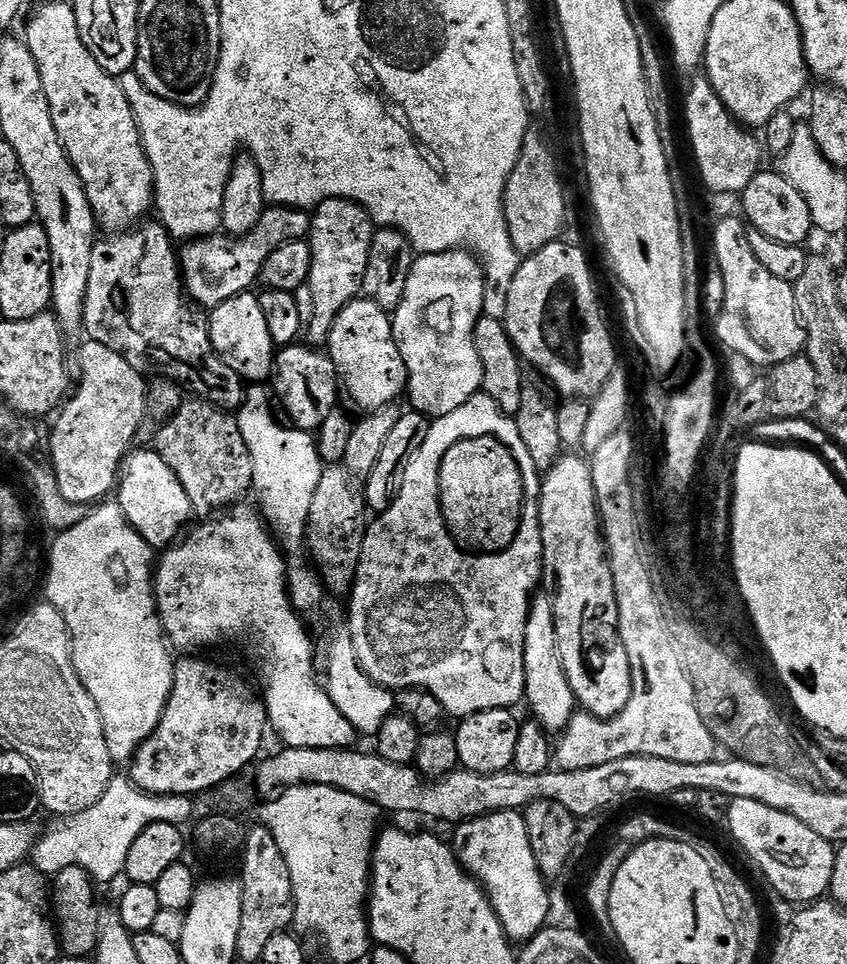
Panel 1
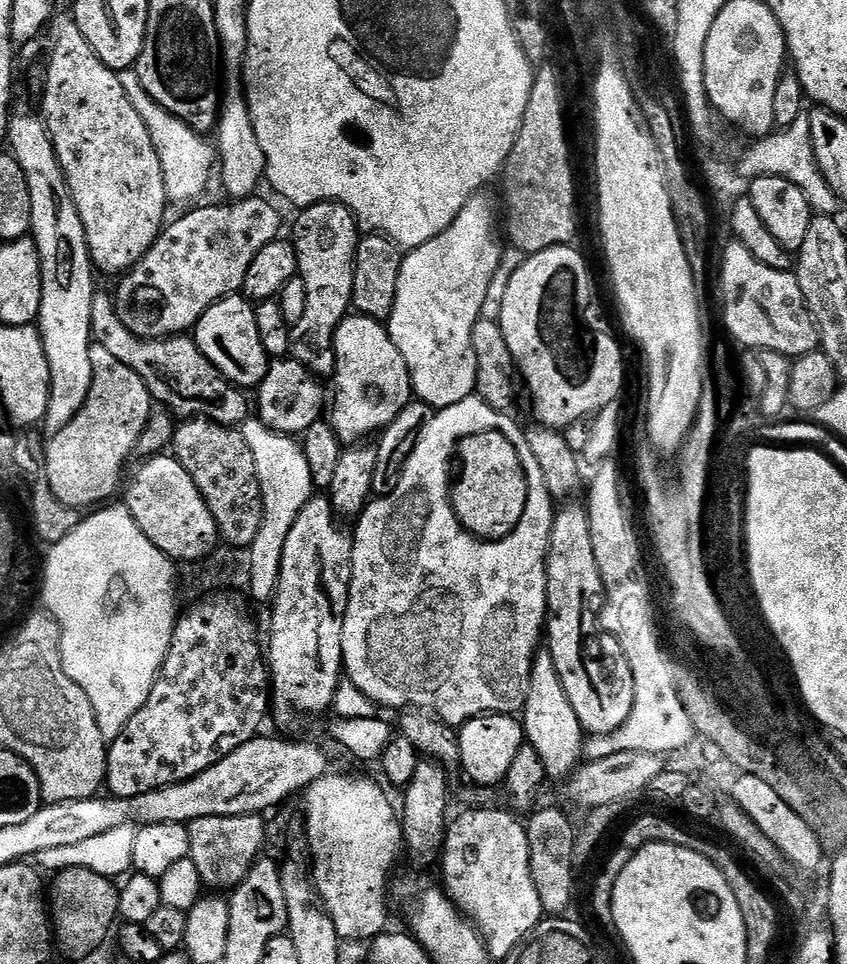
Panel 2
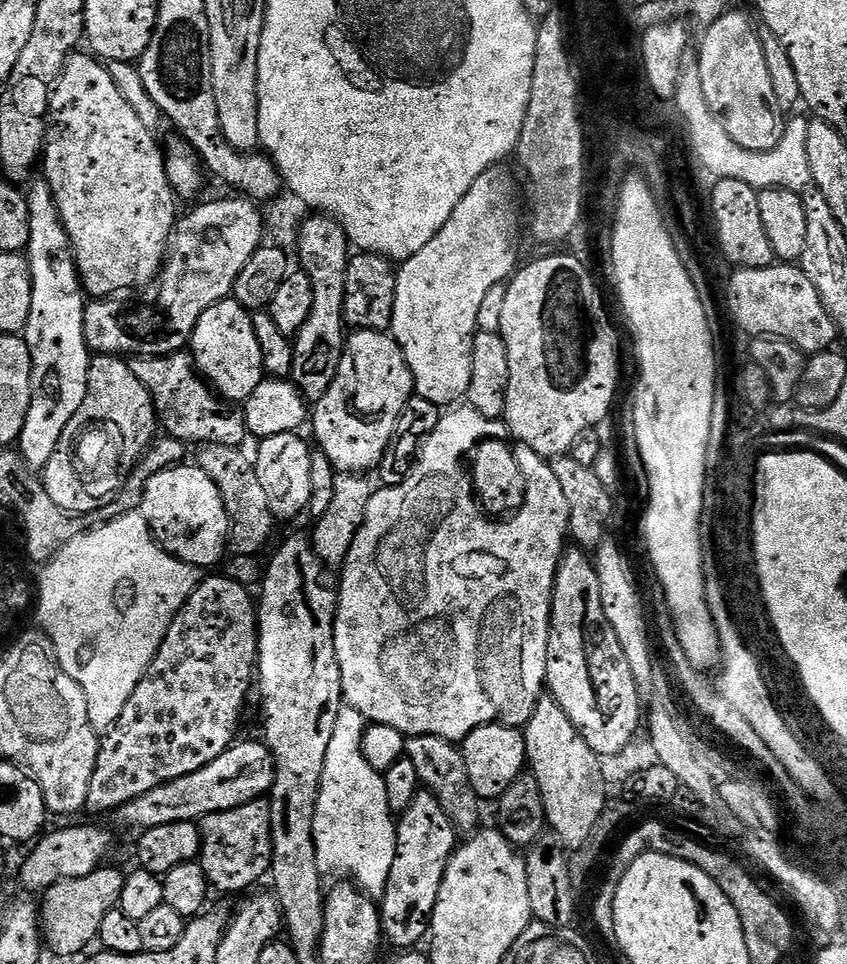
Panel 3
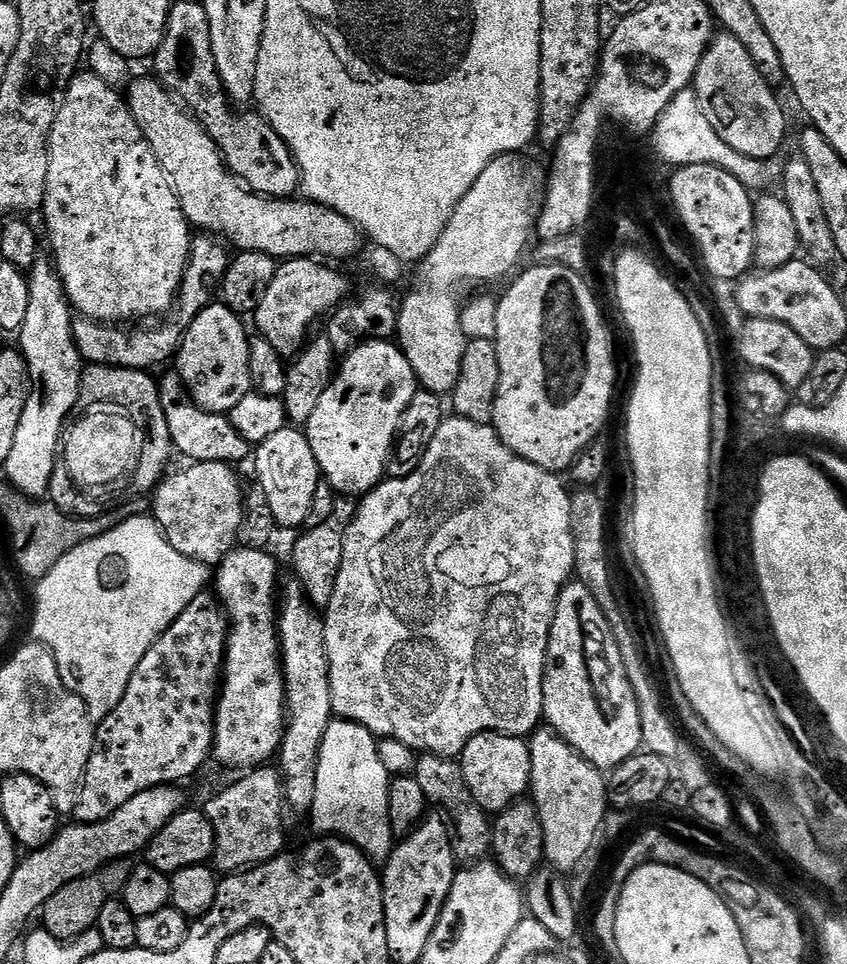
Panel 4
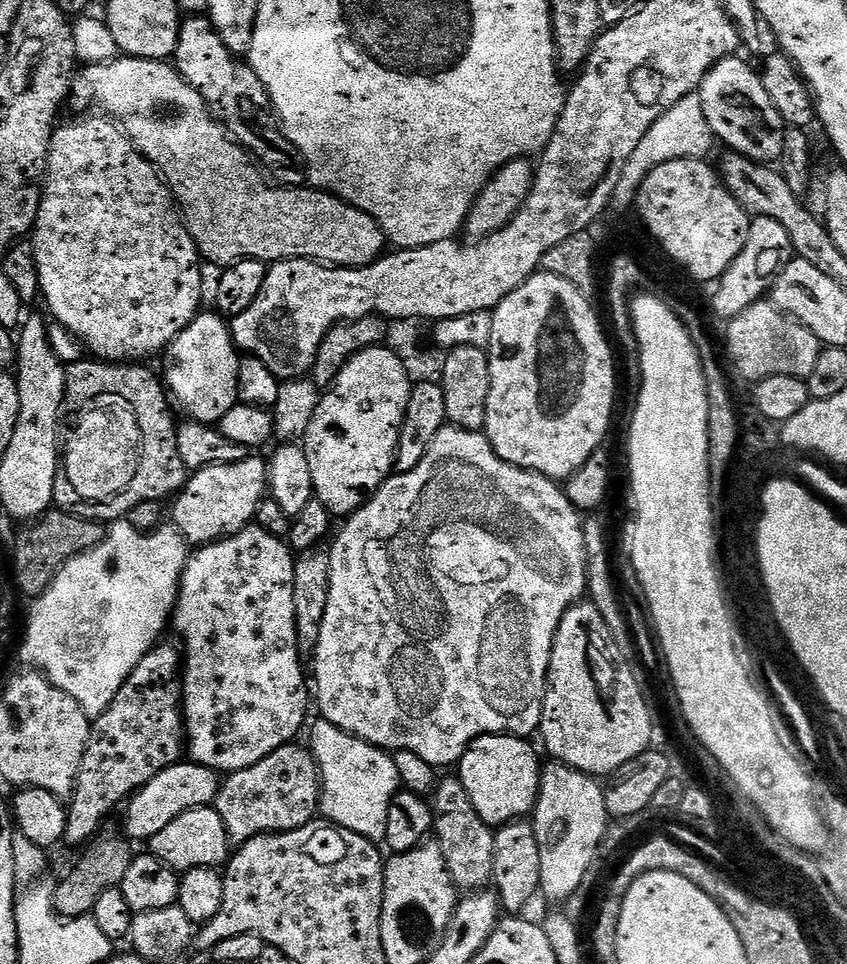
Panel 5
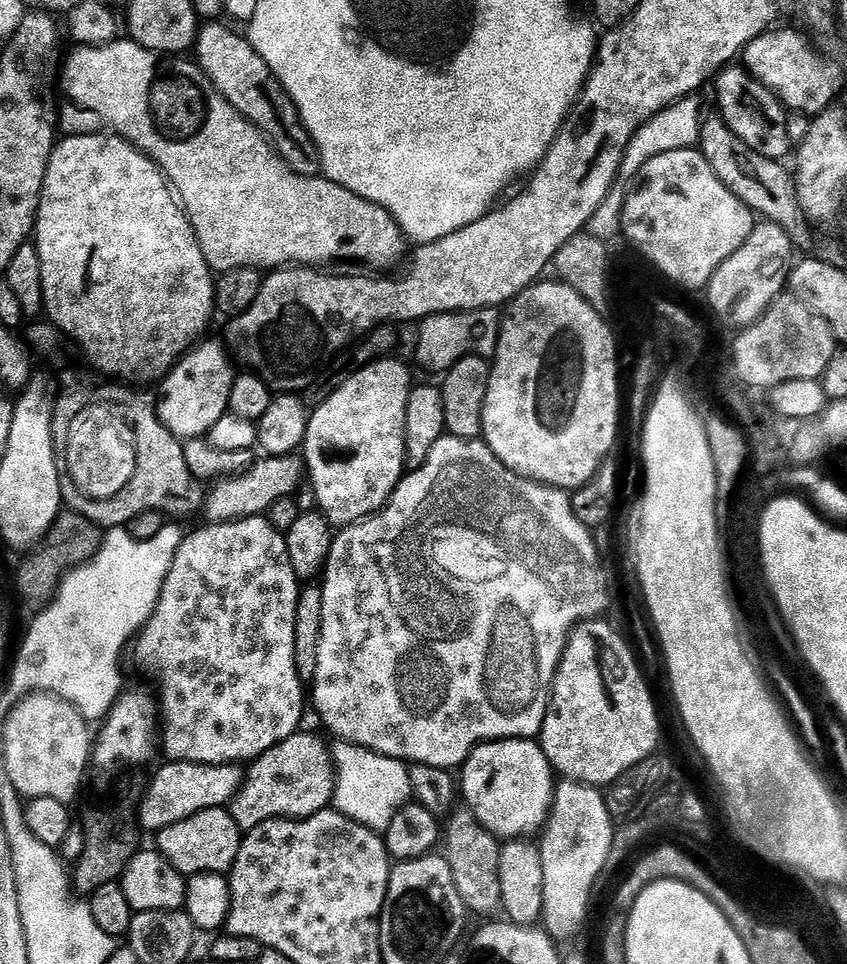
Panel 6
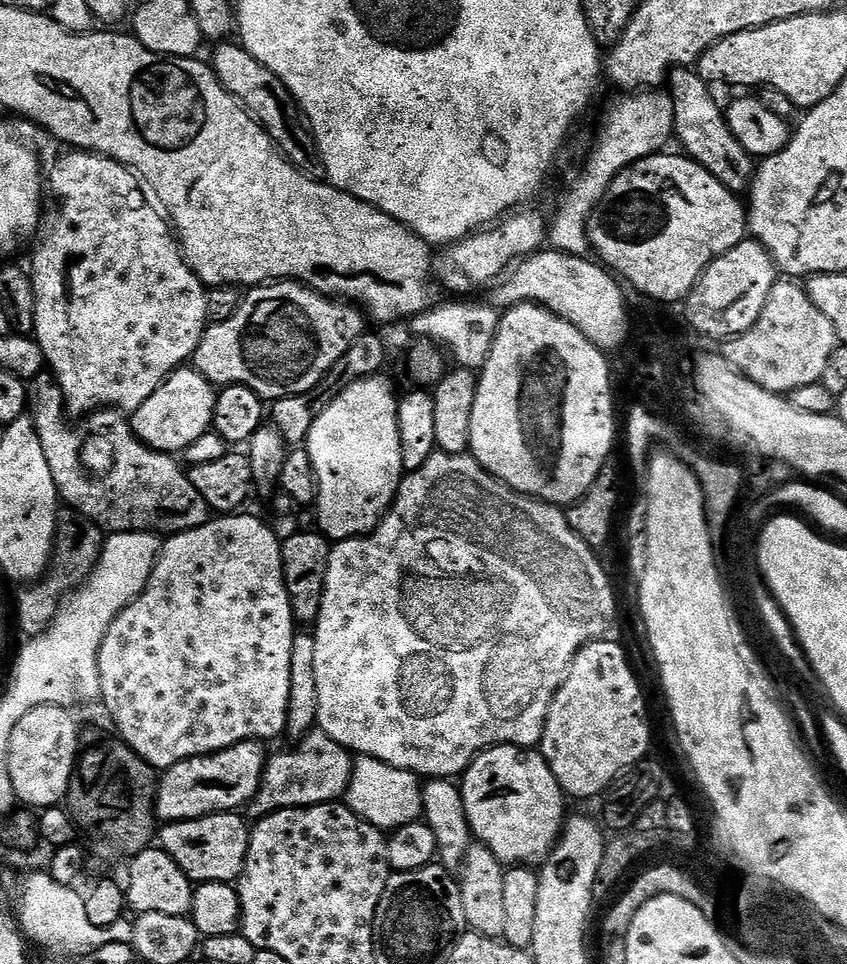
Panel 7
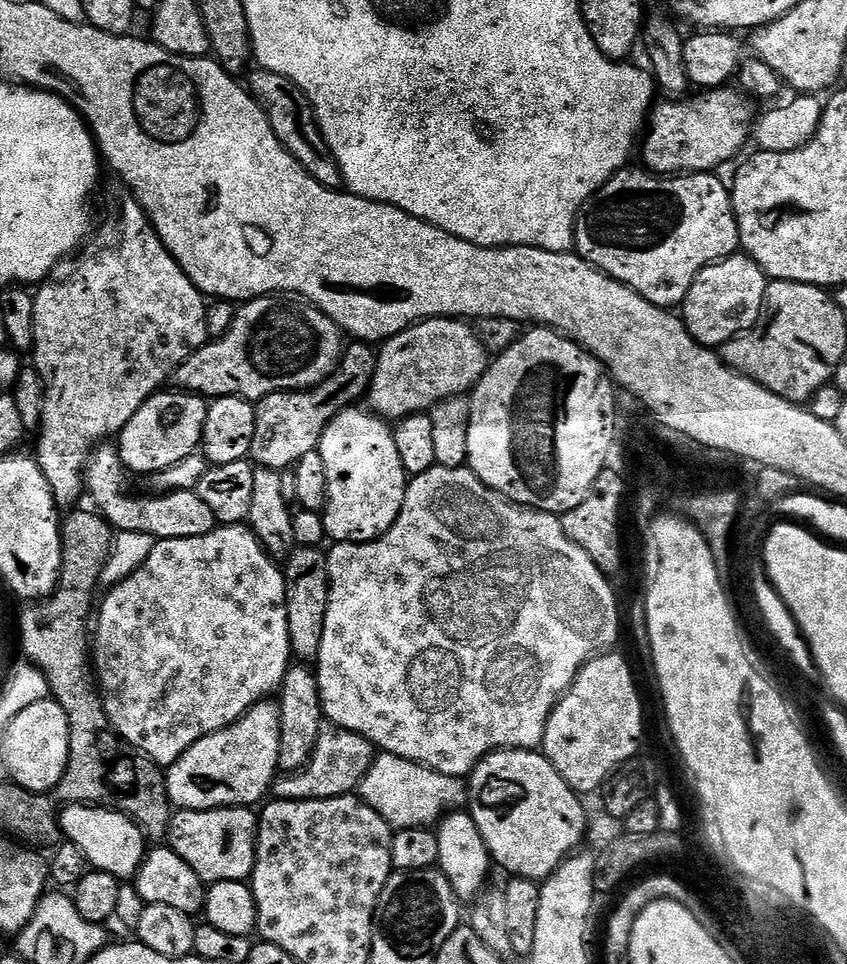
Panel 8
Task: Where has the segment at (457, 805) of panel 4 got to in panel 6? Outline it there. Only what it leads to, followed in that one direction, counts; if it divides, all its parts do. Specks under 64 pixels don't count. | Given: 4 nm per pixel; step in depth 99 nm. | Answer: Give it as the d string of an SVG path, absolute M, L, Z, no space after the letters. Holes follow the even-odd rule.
M467 810L453 811L447 817L442 836L442 855L450 866L450 874L454 874L454 886L458 886L458 894L462 894L465 909L469 913L477 912L480 916L497 911L502 898L502 886L498 883L501 841L486 831L475 814Z

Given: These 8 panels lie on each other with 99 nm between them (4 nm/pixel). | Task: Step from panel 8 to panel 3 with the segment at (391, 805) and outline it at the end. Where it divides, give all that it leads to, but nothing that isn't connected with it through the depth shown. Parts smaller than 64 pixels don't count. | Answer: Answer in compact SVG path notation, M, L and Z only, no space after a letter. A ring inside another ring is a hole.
M347 706L338 710L338 718L334 721L334 734L330 737L330 747L326 750L326 766L322 766L322 786L318 794L318 806L314 814L314 842L316 843L316 857L320 863L321 869L325 873L341 872L341 877L347 878L355 883L356 887L367 896L379 898L383 896L386 890L386 882L390 878L390 866L394 866L394 854L396 853L396 825L394 814L390 810L390 802L386 802L386 782L384 777L378 770L374 770L374 766L370 766L370 762L366 762L366 754L364 753L364 729L369 727L368 719L362 714L358 714L358 710Z

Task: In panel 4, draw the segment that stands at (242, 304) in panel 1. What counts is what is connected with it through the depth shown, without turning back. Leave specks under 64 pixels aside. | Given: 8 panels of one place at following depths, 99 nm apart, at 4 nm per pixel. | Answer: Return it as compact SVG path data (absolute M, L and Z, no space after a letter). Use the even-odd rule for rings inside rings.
M213 302L194 318L180 344L180 351L174 357L174 368L202 410L231 414L234 406L253 391L248 345L250 332L244 329L244 324L245 321L222 302Z

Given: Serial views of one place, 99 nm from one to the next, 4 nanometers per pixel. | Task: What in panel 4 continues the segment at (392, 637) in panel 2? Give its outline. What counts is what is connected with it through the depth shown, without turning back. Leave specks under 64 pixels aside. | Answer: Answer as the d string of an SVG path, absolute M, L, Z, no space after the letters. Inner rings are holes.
M453 415L438 426L438 434L434 434L434 442L426 450L418 470L401 480L385 479L377 488L372 489L359 501L356 516L353 518L352 525L346 531L345 545L342 548L341 569L338 570L337 582L334 586L334 596L324 617L324 633L326 634L326 654L328 655L328 669L330 670L330 702L332 703L333 713L341 720L349 720L355 724L366 726L373 736L386 740L397 740L406 742L417 754L427 754L430 756L450 756L459 757L464 751L464 747L476 736L483 732L502 732L505 736L519 736L521 738L531 737L537 728L541 727L544 715L544 699L542 698L542 686L544 685L544 663L548 653L548 639L550 638L550 626L556 613L556 603L560 597L564 585L573 579L576 570L576 559L574 558L574 534L572 533L572 515L570 514L570 502L572 497L569 489L564 489L564 484L559 475L555 472L548 472L542 466L534 466L534 462L526 462L518 454L514 454L500 440L499 434L491 424L479 424L470 422L466 418Z

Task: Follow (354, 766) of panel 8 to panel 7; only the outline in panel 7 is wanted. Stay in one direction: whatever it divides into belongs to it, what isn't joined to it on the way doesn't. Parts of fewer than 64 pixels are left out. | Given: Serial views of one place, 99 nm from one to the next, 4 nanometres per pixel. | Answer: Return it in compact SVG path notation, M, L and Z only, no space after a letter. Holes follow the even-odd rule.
M313 730L299 741L289 752L276 752L267 757L262 782L258 786L252 803L247 805L246 816L249 821L255 822L263 816L274 814L280 808L309 808L319 804L335 804L347 793L352 781L352 765L354 756L349 749L334 742L327 734Z

